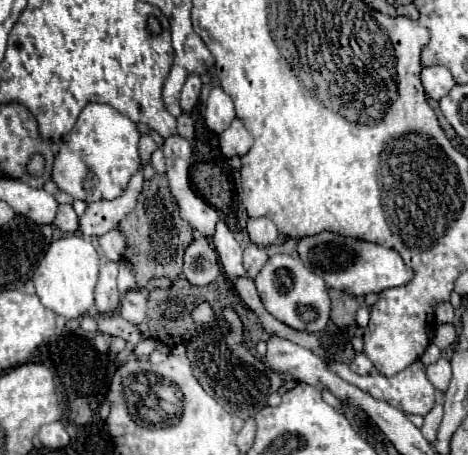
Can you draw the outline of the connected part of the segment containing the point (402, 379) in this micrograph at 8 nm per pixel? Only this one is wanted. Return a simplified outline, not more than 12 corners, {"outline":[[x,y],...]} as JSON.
{"outline":[[422,361],[384,377],[328,365],[344,381],[406,415],[428,415],[434,385]]}

